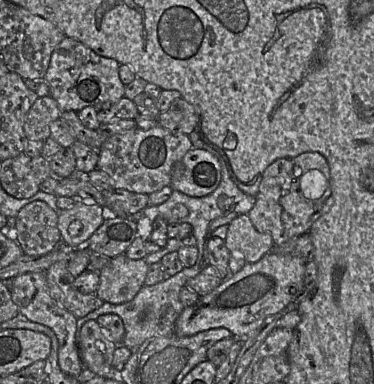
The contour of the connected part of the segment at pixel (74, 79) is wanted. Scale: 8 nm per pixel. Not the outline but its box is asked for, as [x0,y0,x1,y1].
[44,36,125,112]

